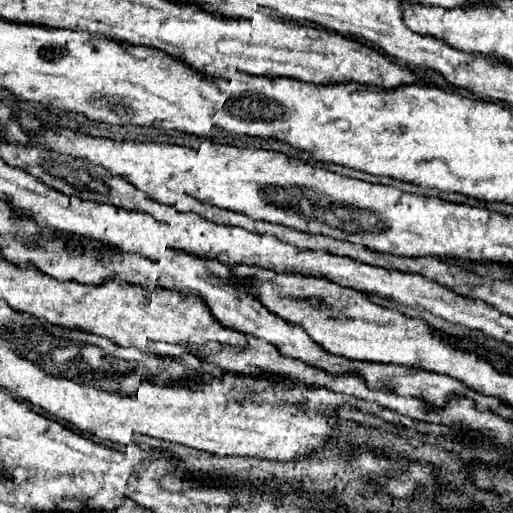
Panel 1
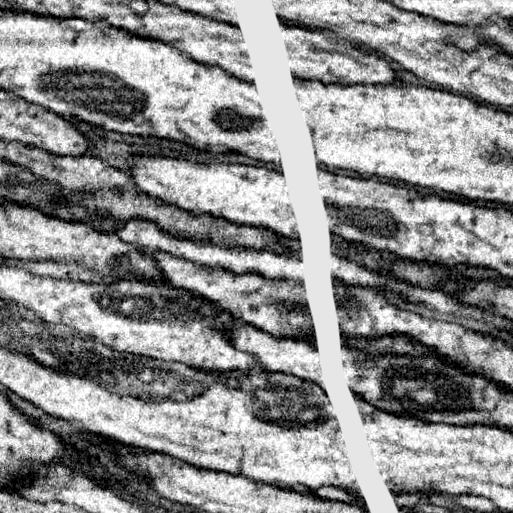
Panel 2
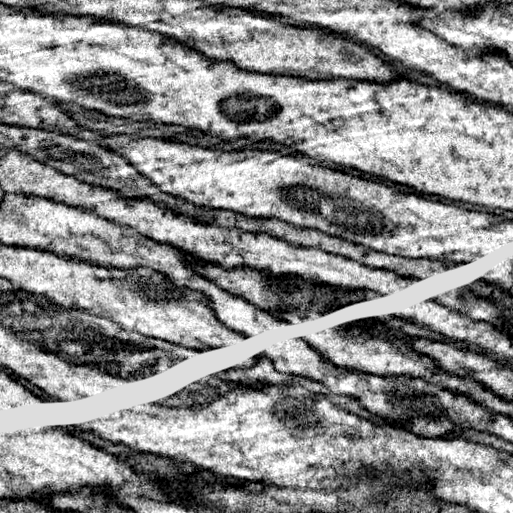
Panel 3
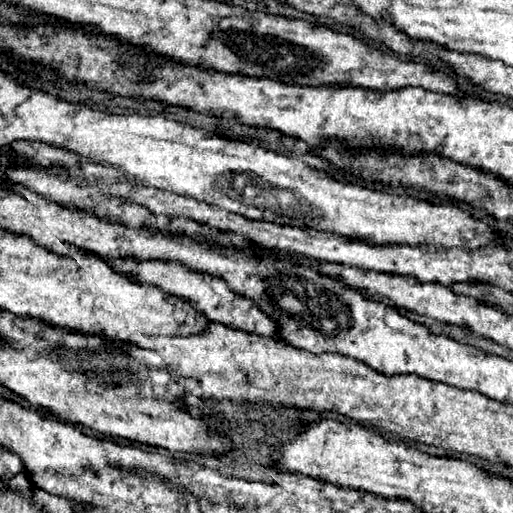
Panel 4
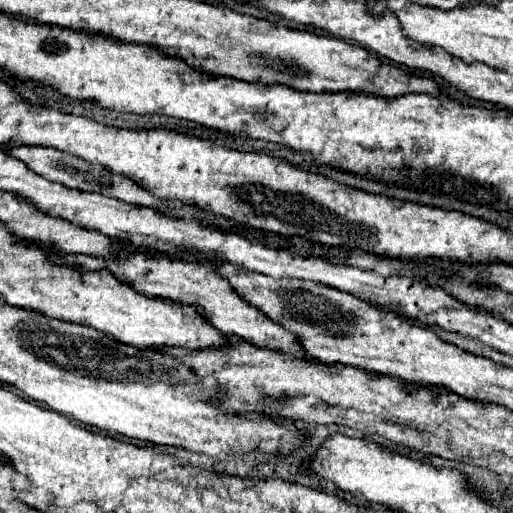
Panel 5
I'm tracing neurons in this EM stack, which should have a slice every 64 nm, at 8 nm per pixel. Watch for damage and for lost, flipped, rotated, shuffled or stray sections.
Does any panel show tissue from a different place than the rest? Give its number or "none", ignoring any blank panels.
none

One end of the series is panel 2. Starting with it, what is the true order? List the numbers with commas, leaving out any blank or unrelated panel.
2, 3, 1, 5, 4

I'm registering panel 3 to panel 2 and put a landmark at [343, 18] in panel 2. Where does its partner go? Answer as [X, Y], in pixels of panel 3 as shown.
[327, 13]

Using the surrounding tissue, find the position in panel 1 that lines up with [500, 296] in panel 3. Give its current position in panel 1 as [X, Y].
[499, 279]

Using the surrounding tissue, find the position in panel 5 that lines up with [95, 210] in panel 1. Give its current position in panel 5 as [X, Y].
[97, 203]

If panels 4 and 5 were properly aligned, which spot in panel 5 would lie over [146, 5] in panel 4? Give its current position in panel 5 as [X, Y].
[152, 13]

